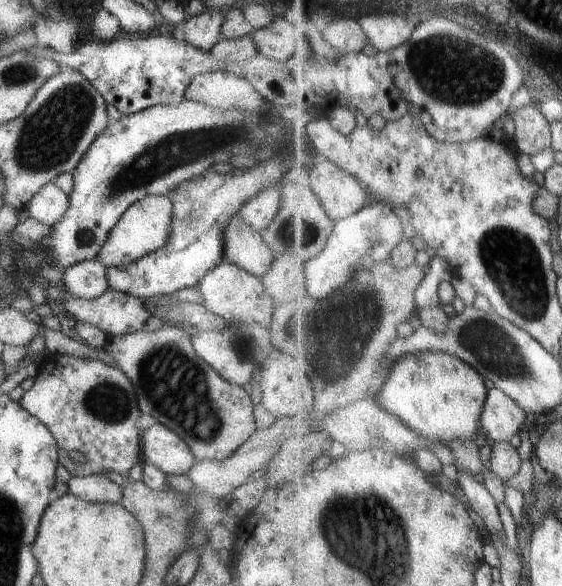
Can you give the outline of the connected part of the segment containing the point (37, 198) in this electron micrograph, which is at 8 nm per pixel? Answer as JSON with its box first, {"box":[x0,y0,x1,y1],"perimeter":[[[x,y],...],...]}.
{"box":[26,182,68,227],"perimeter":[[[49,182],[32,195],[26,208],[34,221],[52,227],[68,209],[68,195]]]}

